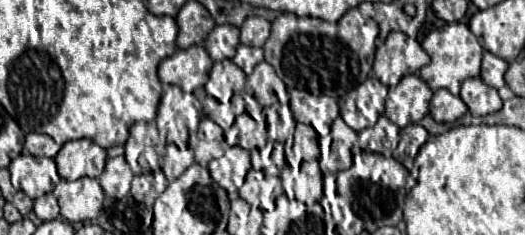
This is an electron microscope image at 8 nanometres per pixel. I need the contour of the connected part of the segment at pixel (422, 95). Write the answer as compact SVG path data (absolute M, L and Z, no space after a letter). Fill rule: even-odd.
M404 76L394 88L390 88L386 98L386 116L400 128L420 122L428 114L428 104L432 90L428 84L416 76Z

